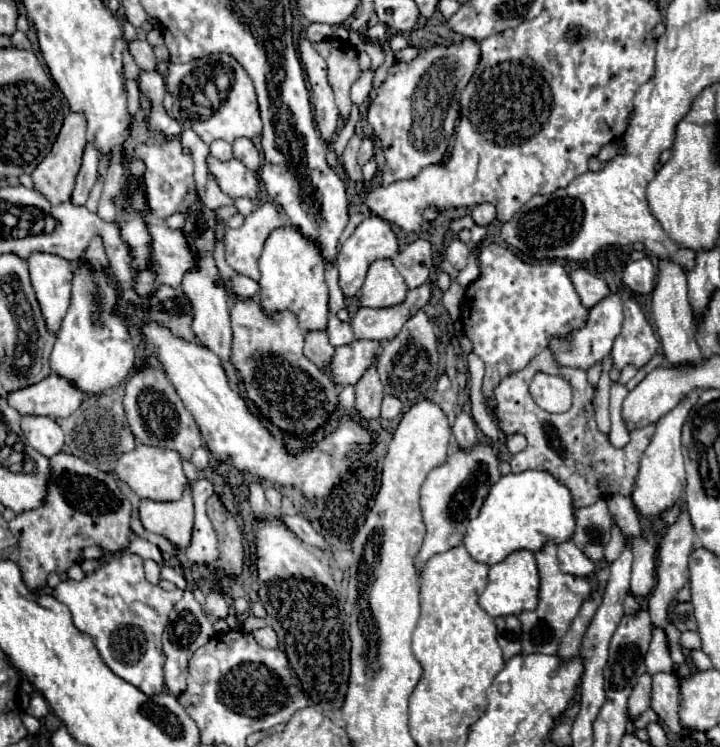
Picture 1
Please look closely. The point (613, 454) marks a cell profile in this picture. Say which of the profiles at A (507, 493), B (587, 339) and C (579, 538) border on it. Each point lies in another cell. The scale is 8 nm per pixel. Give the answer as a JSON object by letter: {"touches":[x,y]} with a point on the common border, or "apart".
{"A":{"touches":[555,479]},"B":{"touches":[564,365]},"C":{"touches":[592,503]}}

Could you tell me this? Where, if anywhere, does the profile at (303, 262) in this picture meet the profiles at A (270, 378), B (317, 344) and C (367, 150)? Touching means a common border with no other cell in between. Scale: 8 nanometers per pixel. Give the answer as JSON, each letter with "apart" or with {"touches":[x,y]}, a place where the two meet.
{"A":{"touches":[281,310]},"B":{"touches":[314,329]},"C":"apart"}

